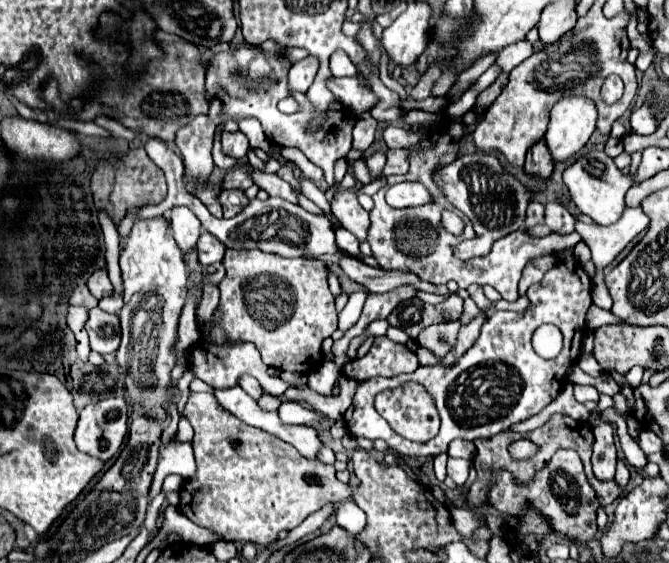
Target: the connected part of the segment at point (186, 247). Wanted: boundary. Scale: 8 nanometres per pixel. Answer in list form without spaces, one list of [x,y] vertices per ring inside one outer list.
[[[186,206],[172,208],[170,218],[172,218],[170,228],[172,228],[174,240],[178,242],[184,254],[190,254],[196,248],[196,242],[200,238],[200,220]]]

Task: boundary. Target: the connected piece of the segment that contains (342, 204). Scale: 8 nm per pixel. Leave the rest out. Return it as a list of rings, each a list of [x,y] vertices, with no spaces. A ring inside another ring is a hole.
[[[338,192],[332,200],[332,214],[342,222],[342,226],[346,230],[350,230],[360,242],[364,242],[368,238],[368,226],[370,226],[370,218],[368,212],[358,204],[356,200],[356,192]]]

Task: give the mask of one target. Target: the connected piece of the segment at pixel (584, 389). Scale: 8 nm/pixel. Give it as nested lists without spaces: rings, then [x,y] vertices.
[[[575,385],[574,397],[580,403],[585,403],[586,401],[593,401],[597,403],[599,401],[599,394],[597,390],[588,385]]]

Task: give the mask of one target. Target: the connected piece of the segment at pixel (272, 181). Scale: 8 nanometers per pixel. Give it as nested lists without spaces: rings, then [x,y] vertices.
[[[250,168],[248,176],[254,180],[254,184],[264,188],[270,196],[280,196],[280,198],[288,198],[290,202],[296,202],[290,184],[284,182],[278,174],[266,174],[266,172],[258,172],[258,170]]]

